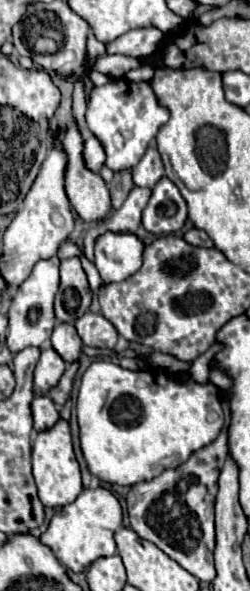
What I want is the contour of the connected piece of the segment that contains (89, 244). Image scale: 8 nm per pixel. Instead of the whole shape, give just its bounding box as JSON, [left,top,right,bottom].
[83,186,151,262]

